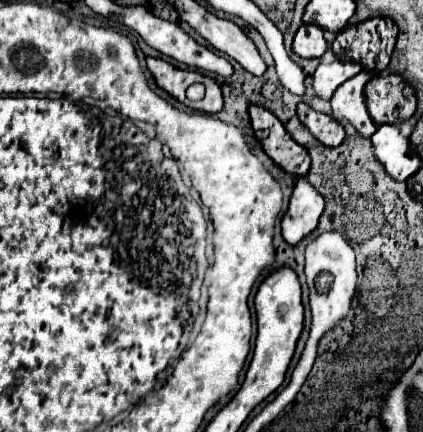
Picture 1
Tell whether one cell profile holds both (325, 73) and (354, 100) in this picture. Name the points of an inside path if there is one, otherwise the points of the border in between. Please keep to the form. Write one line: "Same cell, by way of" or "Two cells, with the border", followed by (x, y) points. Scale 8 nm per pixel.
Two cells, with the border (330, 101), (334, 92), (342, 84), (345, 84), (346, 80), (357, 76), (363, 69)

